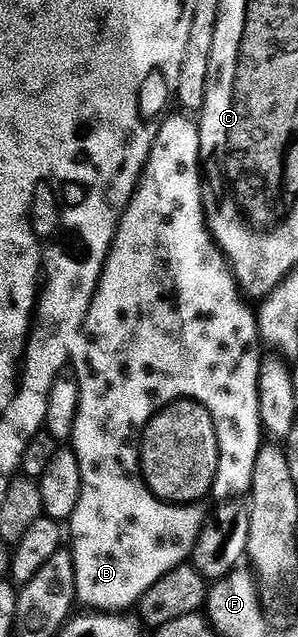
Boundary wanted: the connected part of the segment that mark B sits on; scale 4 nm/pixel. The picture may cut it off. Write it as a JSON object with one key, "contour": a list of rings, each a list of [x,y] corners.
{"contour":[[[179,115],[170,117],[165,124],[161,123],[157,127],[144,174],[136,185],[136,193],[128,203],[127,210],[120,218],[112,249],[108,252],[92,305],[84,319],[83,333],[72,348],[70,361],[70,368],[76,373],[80,391],[80,405],[71,443],[76,449],[84,483],[82,494],[78,498],[78,506],[74,506],[74,514],[66,524],[67,535],[68,532],[72,535],[70,553],[76,575],[76,599],[80,604],[85,604],[85,609],[109,614],[120,614],[133,609],[139,605],[140,597],[145,596],[166,574],[170,574],[170,570],[193,559],[196,541],[204,529],[206,517],[213,505],[217,502],[231,501],[240,496],[239,492],[247,493],[251,489],[254,466],[262,447],[262,439],[260,440],[262,343],[257,313],[253,305],[246,302],[242,295],[240,286],[236,283],[236,275],[232,273],[228,259],[212,239],[208,219],[204,217],[200,125],[191,115]]]}

